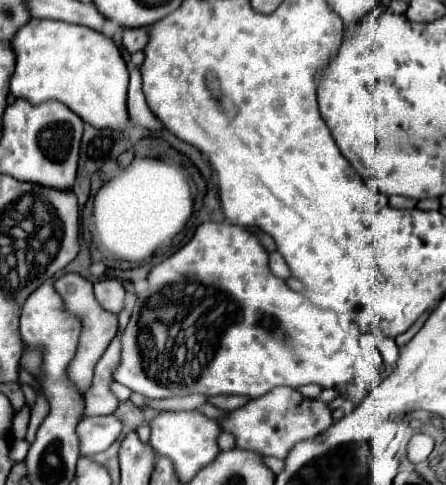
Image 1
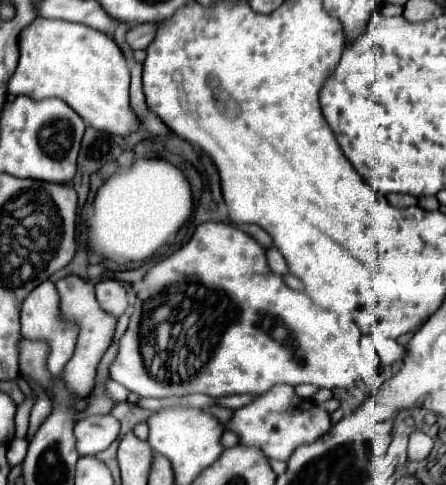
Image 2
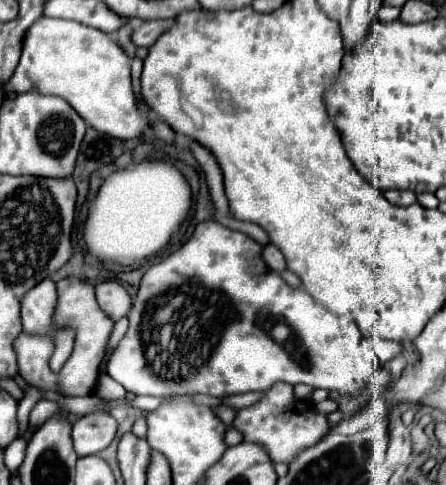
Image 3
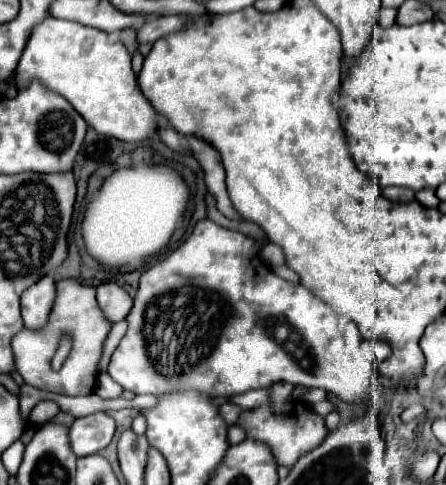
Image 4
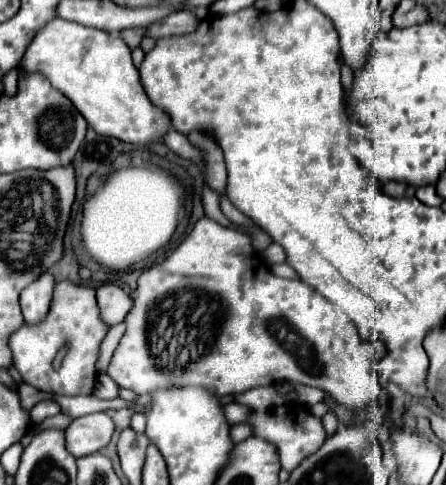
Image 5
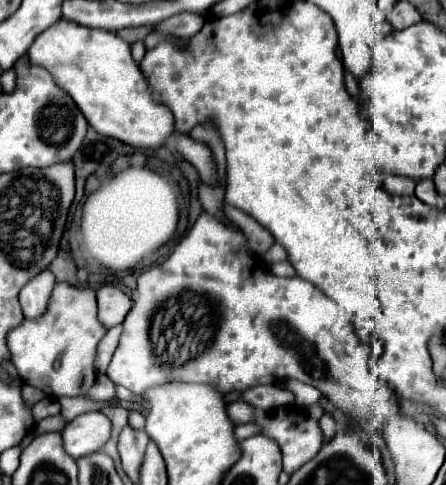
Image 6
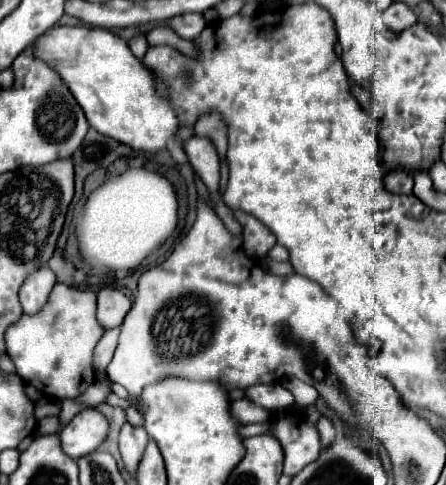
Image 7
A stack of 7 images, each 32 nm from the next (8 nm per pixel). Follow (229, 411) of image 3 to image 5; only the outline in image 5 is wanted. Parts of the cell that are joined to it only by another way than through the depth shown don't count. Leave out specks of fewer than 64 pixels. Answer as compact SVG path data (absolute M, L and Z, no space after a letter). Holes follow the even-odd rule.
M230 402L224 406L224 414L228 418L230 424L242 424L244 420L248 420L248 412L254 412L250 408L244 408L244 404L236 404L236 402Z

